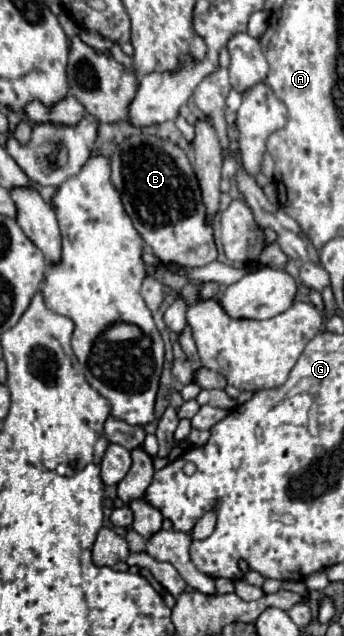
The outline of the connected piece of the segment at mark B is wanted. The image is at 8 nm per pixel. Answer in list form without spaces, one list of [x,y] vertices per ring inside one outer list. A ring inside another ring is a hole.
[[[150,134],[130,136],[112,154],[110,170],[124,210],[156,258],[178,266],[206,266],[216,260],[218,252],[212,228],[206,226],[206,208],[194,168],[176,144]]]

